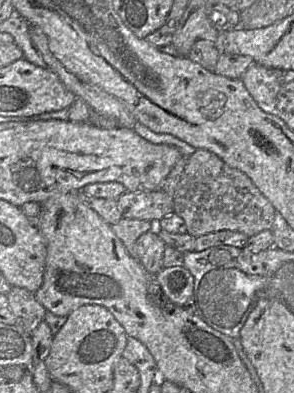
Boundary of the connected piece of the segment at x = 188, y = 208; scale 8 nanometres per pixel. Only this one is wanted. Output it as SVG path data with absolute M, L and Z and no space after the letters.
M197 149L187 158L173 201L174 214L184 220L186 233L195 238L222 230L238 231L250 237L271 230L276 213L270 201L245 173L228 166L206 149Z

